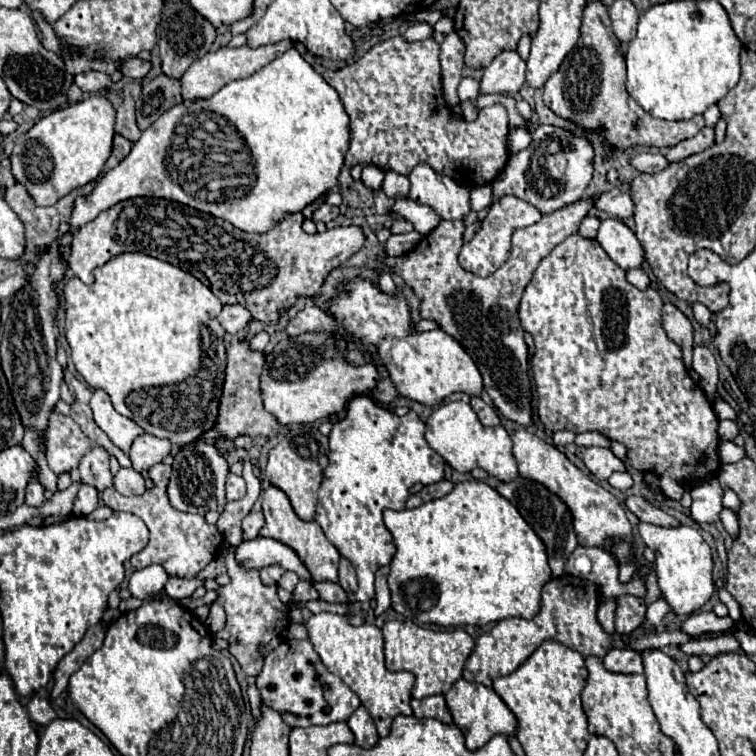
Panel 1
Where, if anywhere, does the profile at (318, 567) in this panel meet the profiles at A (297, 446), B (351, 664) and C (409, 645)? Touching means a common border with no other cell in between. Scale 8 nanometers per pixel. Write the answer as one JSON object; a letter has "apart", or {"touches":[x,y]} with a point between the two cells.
{"A":{"touches":[291,504]},"B":"apart","C":"apart"}

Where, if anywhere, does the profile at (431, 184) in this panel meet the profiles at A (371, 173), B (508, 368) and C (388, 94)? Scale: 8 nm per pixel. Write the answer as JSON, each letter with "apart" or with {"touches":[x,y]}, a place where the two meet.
{"A":"apart","B":{"touches":[452,220]},"C":{"touches":[439,173]}}

